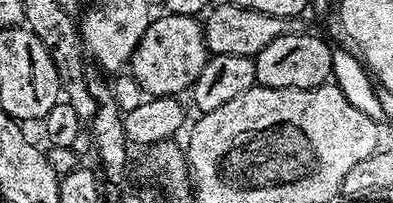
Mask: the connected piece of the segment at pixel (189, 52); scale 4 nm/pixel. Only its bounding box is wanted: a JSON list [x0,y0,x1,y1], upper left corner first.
[131,16,210,97]

